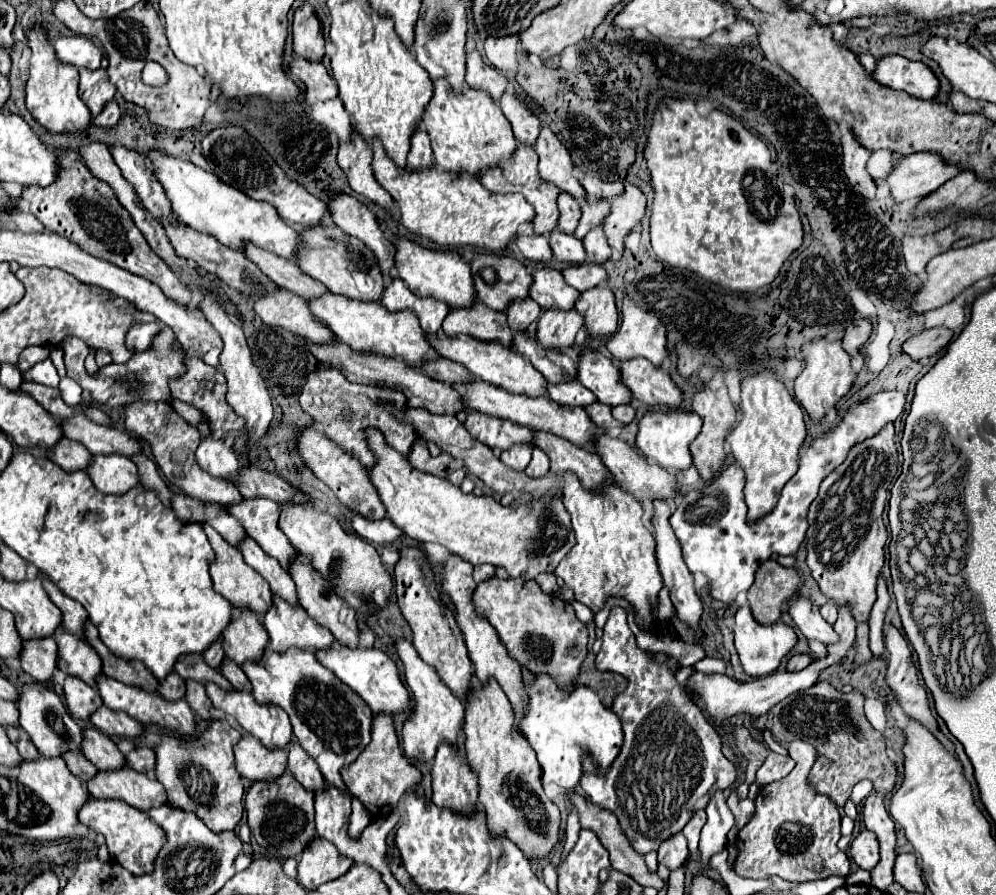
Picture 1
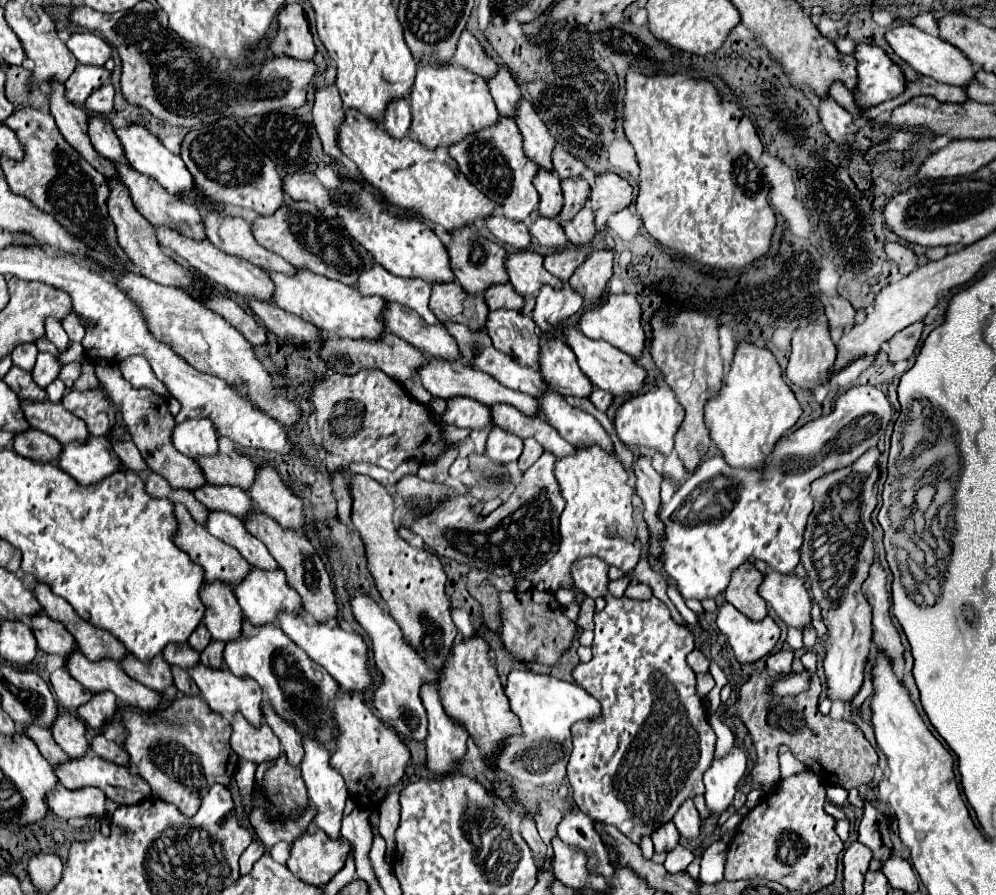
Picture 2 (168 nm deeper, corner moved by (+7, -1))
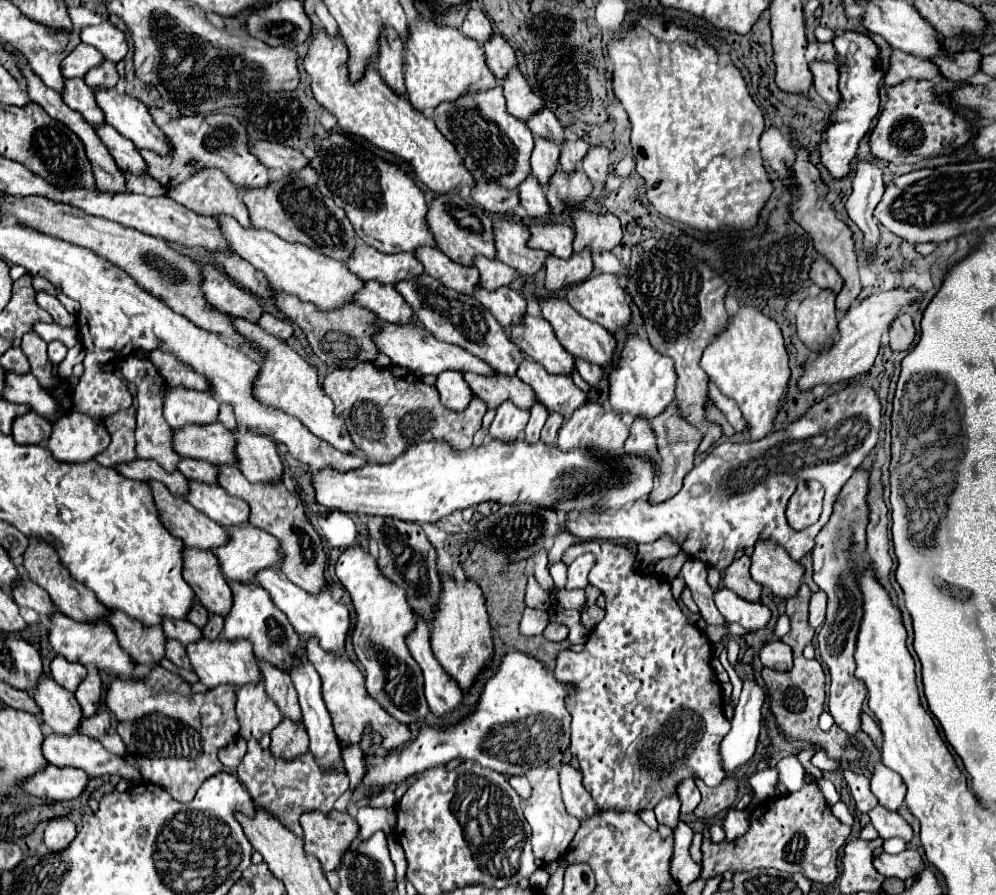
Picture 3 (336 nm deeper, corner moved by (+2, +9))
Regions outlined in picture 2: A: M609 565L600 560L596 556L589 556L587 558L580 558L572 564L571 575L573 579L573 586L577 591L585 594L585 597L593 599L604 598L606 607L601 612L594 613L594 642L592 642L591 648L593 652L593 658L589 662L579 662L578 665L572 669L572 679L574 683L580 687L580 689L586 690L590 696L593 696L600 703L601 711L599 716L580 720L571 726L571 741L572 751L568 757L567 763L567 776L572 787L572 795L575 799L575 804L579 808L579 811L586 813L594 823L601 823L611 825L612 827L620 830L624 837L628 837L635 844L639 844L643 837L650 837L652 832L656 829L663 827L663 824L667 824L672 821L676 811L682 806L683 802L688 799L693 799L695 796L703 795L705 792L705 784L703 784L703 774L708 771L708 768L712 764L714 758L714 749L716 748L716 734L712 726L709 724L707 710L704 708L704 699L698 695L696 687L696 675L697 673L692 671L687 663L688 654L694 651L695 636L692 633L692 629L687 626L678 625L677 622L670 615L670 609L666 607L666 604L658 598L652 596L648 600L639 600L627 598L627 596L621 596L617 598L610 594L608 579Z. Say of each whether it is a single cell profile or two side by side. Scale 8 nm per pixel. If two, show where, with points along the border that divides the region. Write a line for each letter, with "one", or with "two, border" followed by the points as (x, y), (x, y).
A: one

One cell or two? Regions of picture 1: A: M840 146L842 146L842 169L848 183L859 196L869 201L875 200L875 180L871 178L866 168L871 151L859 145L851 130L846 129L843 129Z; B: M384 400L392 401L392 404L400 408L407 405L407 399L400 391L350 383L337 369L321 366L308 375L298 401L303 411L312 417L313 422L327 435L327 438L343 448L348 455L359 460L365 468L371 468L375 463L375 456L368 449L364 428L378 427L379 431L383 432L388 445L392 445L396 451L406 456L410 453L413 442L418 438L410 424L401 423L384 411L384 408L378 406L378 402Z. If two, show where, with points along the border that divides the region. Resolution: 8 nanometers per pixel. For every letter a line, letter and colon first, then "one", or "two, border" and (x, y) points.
A: one
B: one

